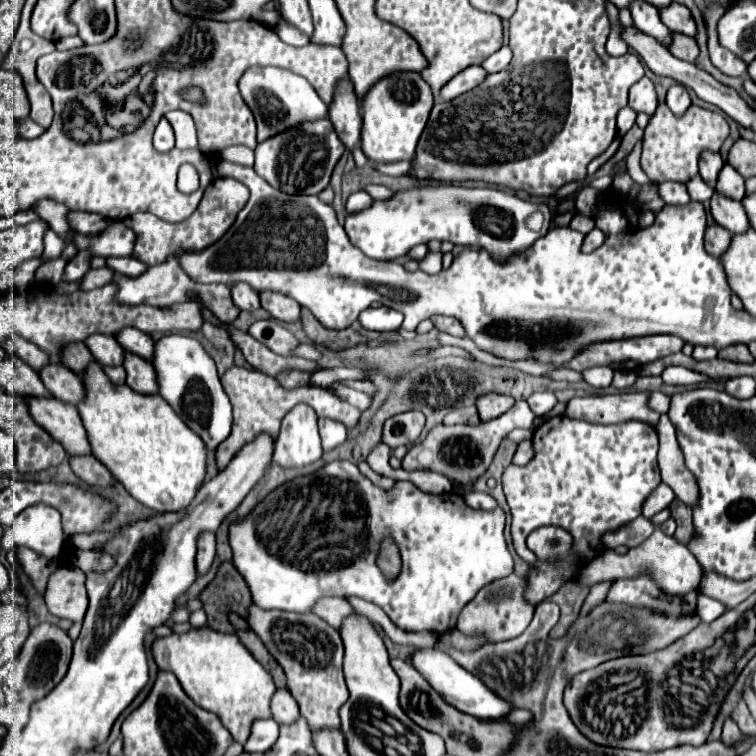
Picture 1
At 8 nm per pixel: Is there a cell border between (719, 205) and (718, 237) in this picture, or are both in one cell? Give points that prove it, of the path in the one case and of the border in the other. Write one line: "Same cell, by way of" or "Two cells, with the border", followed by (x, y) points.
Two cells, with the border (715, 223), (718, 223), (721, 227), (726, 228), (726, 230), (729, 230), (733, 235)

